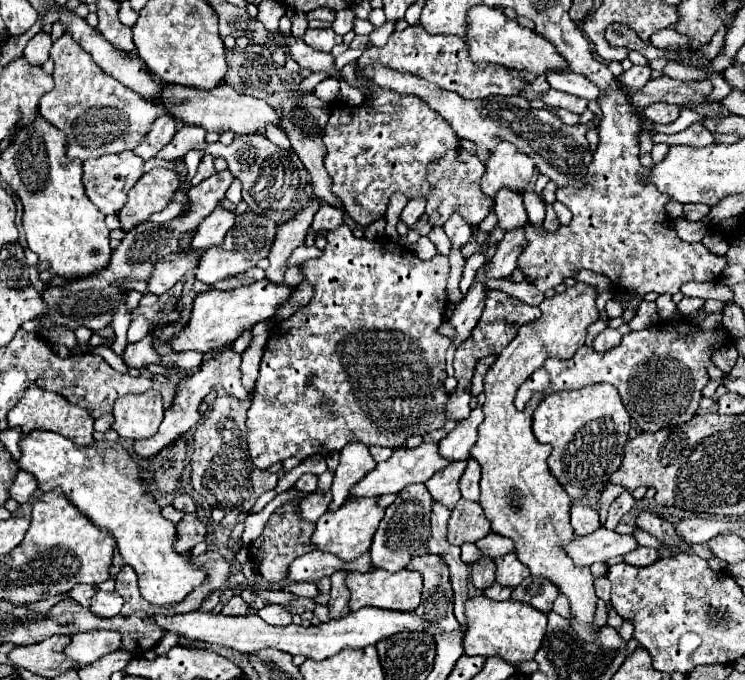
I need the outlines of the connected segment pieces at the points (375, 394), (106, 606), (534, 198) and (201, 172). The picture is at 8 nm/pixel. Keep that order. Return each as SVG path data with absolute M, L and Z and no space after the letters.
M342 224L340 228L328 232L326 236L328 246L324 248L324 256L316 260L304 262L304 276L310 284L314 284L314 298L306 308L300 308L292 318L280 322L266 344L264 358L260 364L260 376L256 380L256 396L254 402L248 410L246 418L246 428L248 428L248 452L252 462L268 470L272 464L282 462L290 456L296 456L300 460L308 456L328 456L332 452L342 450L348 442L362 442L366 446L388 446L388 448L400 448L406 444L406 440L414 434L428 434L436 428L442 428L446 422L444 416L444 404L448 400L444 392L444 380L446 380L446 364L444 364L444 354L450 346L450 338L438 334L438 326L442 324L444 308L448 306L448 296L446 296L446 280L448 280L448 258L436 254L432 260L420 260L416 254L412 254L408 248L402 244L388 240L388 238L378 238L378 240L366 240L366 238L356 238L352 230Z
M100 592L92 596L92 604L90 604L90 612L98 618L112 618L120 612L124 600L116 594L116 592Z
M526 190L524 192L524 206L526 206L526 212L528 212L528 220L530 222L538 224L538 222L544 220L544 216L546 216L546 208L544 208L546 202L542 200L540 194L536 194L532 190Z
M206 154L206 156L202 158L200 166L198 166L198 172L196 172L196 176L194 176L190 182L196 186L196 184L200 184L202 180L210 178L212 174L216 174L216 170L214 170L214 158L212 158L210 154Z

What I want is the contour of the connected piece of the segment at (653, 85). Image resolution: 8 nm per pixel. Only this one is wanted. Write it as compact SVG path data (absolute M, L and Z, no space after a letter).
M660 76L658 80L648 80L646 86L634 94L632 104L636 108L648 108L656 102L668 102L678 106L688 104L708 104L708 96L712 94L712 82L700 80L700 82L682 82L672 80L668 76Z

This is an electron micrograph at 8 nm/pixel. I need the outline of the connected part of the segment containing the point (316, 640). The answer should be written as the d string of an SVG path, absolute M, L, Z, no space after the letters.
M362 608L358 612L350 612L340 620L330 620L318 626L270 626L258 614L248 616L226 616L226 614L212 614L212 612L188 612L188 614L174 614L174 616L154 616L154 622L164 630L188 640L200 640L208 644L220 644L234 648L238 652L258 652L262 648L278 648L292 656L302 654L312 660L324 660L338 654L342 648L364 648L374 646L378 640L388 638L398 632L422 632L426 624L422 618L414 616L414 612L394 612L394 610L380 610L380 608Z

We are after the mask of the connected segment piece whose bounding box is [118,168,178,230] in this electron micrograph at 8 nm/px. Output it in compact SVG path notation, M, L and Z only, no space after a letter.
M154 168L146 172L128 194L126 206L118 212L126 230L146 222L148 216L160 212L172 202L178 176L170 168Z

